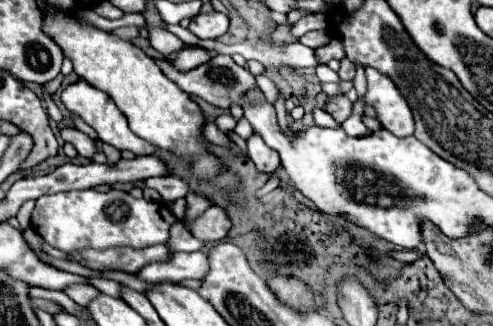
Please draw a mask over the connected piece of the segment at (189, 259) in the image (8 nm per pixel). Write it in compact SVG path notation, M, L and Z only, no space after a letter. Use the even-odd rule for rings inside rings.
M175 252L169 264L149 264L137 276L153 284L153 282L163 282L163 280L181 282L187 278L203 280L207 274L209 274L209 262L207 262L205 252L191 252L191 254Z

